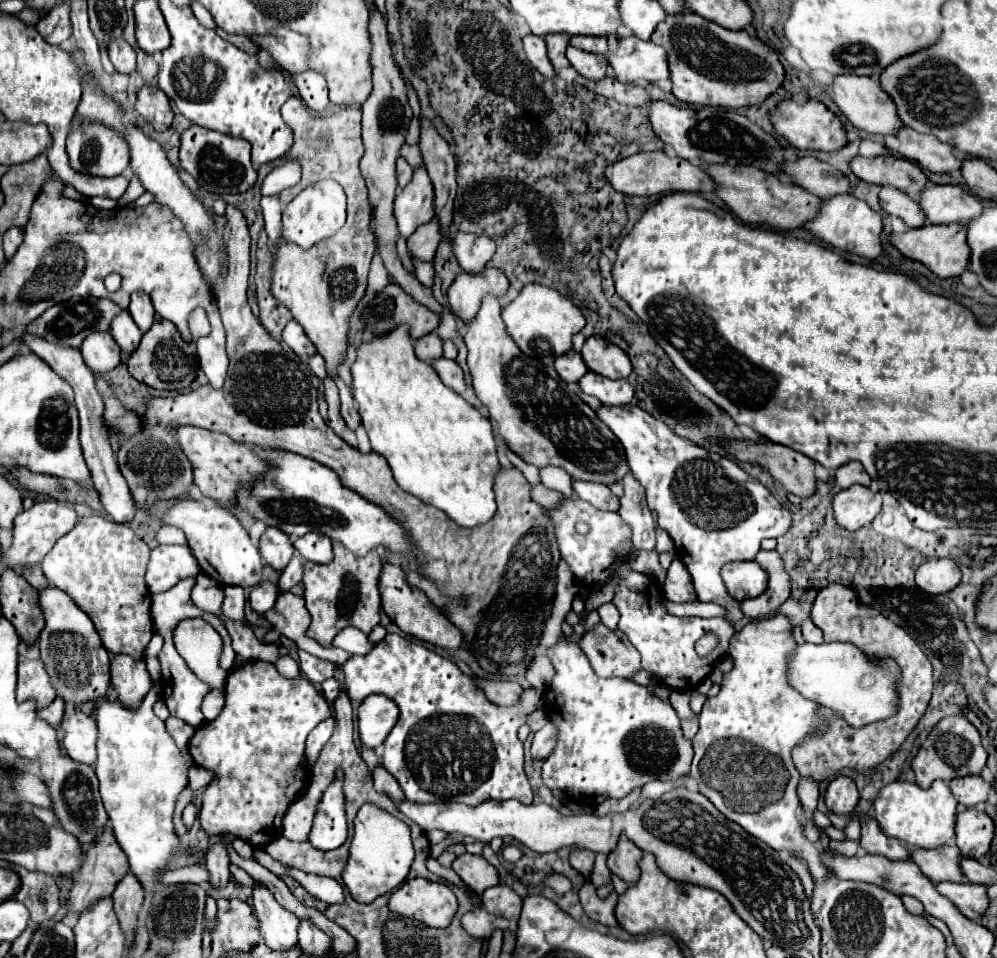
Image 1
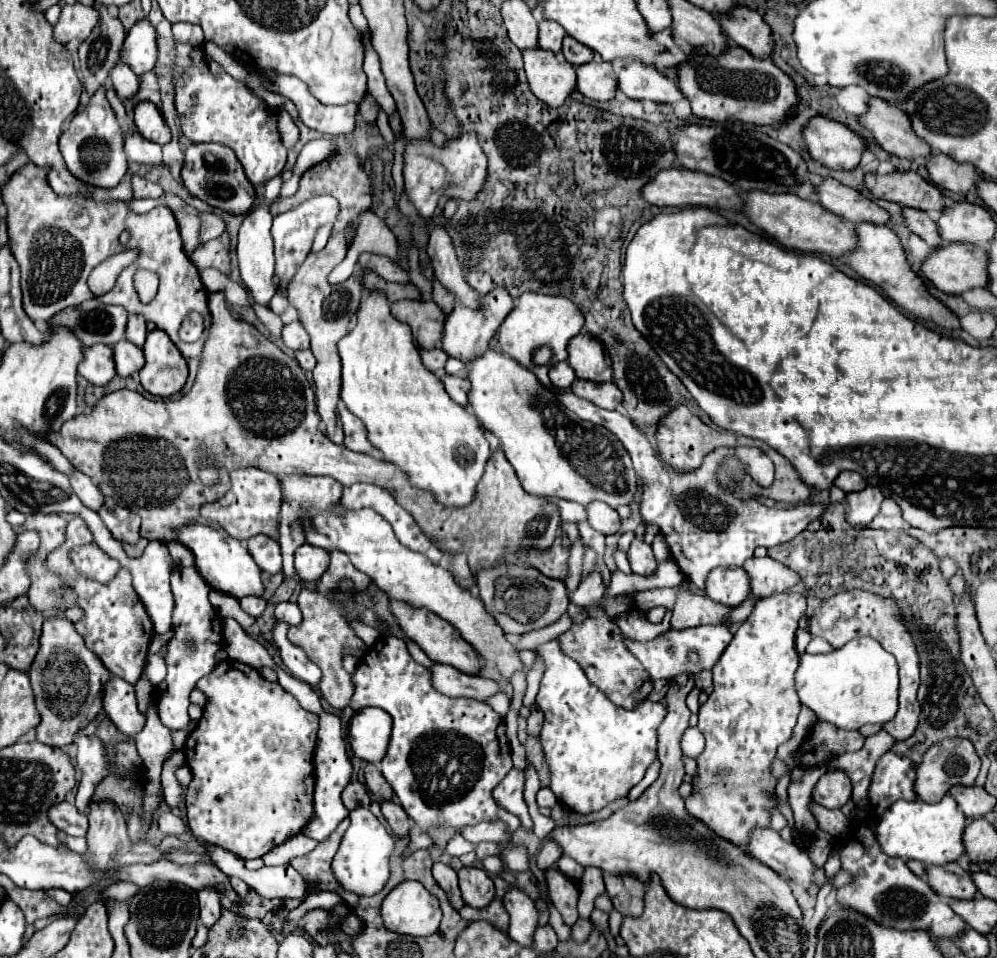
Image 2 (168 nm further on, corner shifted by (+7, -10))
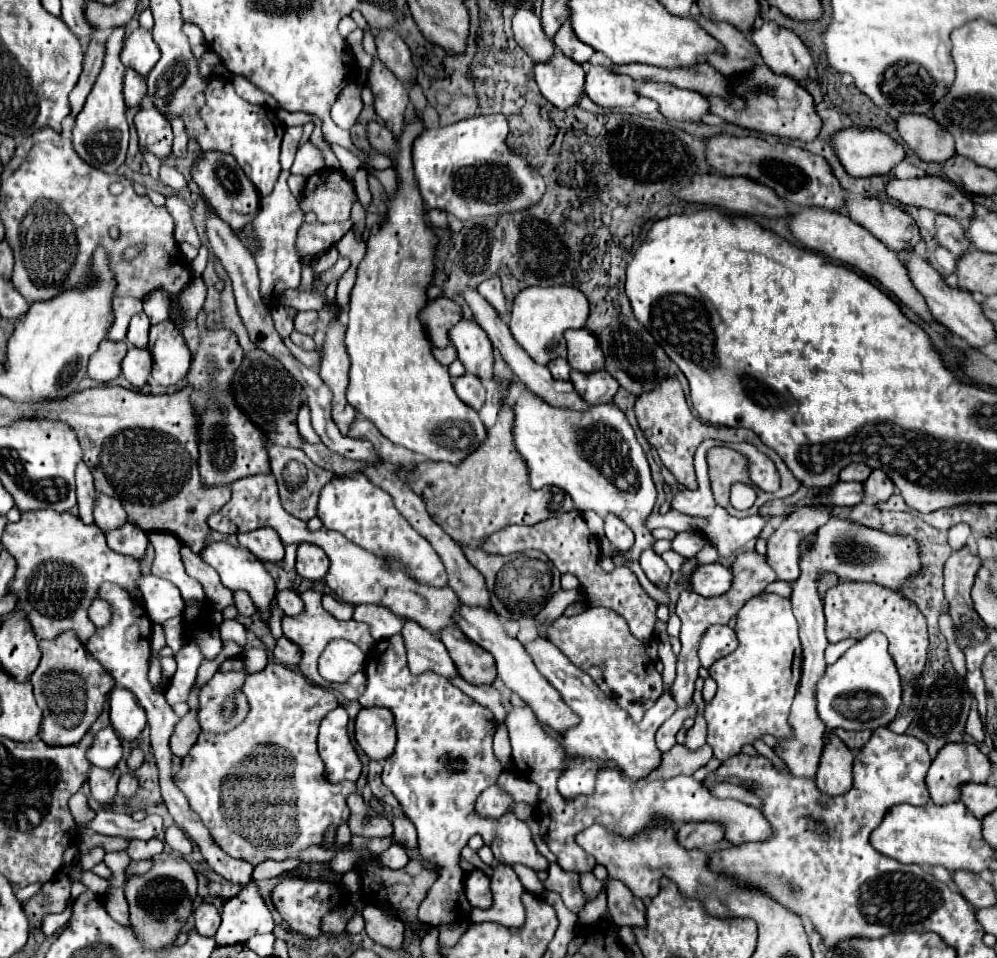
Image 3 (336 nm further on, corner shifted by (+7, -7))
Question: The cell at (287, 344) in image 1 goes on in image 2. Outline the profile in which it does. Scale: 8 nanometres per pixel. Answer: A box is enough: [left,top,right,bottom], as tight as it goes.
[282,320,310,350]

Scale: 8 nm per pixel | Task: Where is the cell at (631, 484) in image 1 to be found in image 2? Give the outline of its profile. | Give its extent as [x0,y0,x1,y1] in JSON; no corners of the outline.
[628,540,658,576]

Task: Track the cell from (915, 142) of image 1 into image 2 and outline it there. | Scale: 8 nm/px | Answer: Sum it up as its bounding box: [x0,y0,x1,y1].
[928,154,980,194]

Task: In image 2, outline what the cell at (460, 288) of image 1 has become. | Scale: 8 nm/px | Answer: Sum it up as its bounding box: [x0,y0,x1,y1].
[442,288,514,364]

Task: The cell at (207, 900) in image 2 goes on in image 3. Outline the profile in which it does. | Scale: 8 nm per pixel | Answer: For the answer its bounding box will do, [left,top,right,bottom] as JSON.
[194,903,220,937]

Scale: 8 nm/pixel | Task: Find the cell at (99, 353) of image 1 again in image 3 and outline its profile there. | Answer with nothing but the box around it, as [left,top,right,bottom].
[88,339,126,383]

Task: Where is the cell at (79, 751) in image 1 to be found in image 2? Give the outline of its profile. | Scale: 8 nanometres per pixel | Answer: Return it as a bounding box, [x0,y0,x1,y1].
[74,736,106,814]

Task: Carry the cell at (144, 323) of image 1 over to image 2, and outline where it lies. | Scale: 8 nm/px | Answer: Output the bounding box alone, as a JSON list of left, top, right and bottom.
[126,314,146,346]

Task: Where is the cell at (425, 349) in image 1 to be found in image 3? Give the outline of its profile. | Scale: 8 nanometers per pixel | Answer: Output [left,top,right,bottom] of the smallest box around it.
[432,347,456,367]

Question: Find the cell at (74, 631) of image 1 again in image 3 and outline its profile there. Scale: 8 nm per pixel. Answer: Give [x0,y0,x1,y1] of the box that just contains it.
[30,631,116,745]

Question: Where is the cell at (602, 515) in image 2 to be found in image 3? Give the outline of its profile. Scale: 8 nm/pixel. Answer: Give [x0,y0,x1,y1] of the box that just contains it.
[604,515,634,551]

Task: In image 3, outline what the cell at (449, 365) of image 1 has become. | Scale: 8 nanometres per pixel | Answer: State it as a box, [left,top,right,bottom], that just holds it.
[452,373,486,409]

